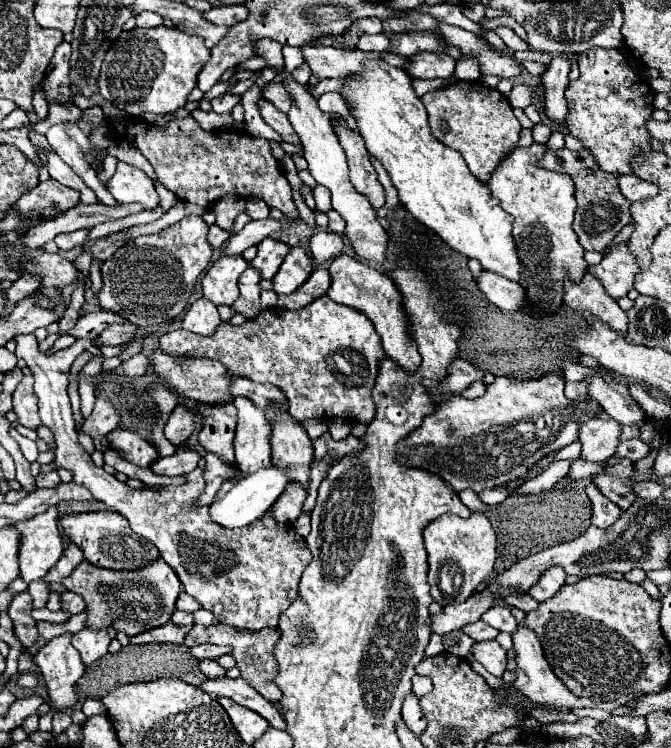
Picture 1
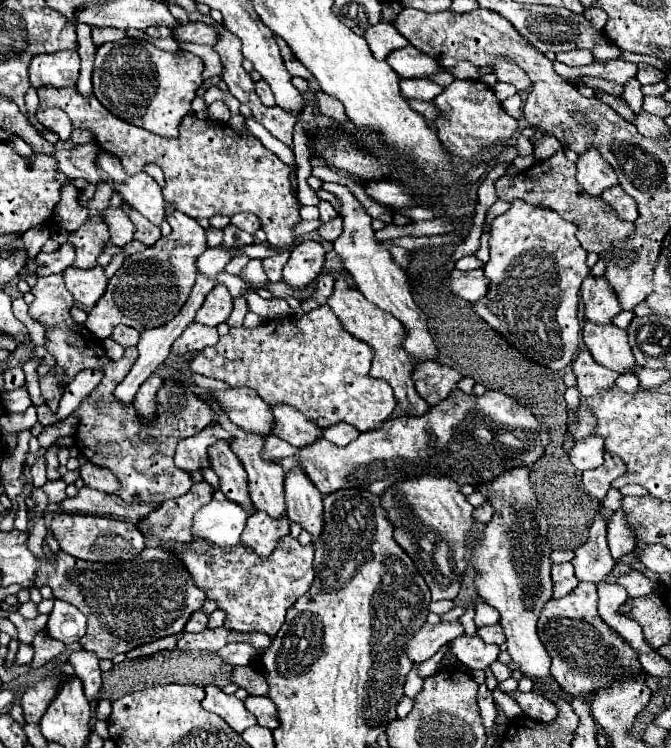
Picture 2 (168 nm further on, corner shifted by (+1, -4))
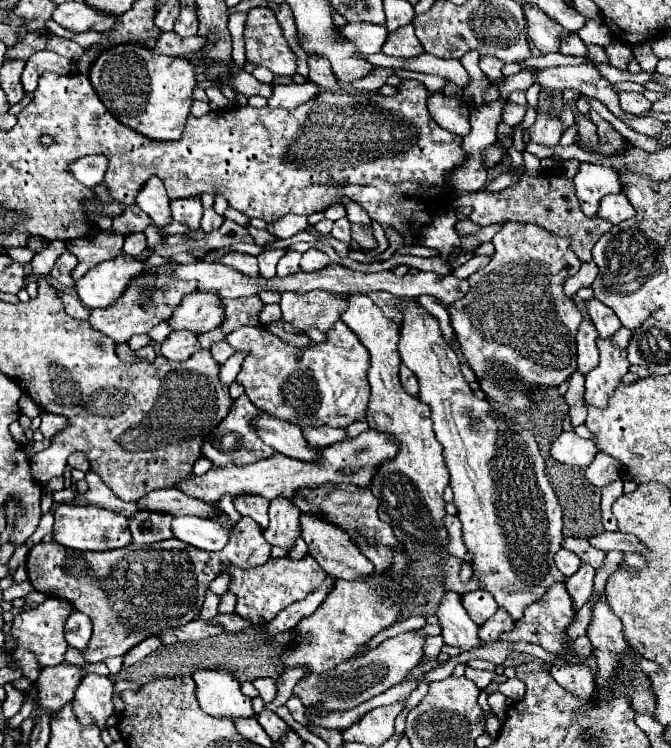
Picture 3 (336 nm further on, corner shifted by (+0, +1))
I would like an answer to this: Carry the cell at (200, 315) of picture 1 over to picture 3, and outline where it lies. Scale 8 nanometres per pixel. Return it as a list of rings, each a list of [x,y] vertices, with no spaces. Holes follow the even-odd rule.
[[[187,329],[171,331],[171,337],[167,337],[167,341],[161,345],[161,355],[169,361],[185,361],[201,349],[197,337],[197,333]]]

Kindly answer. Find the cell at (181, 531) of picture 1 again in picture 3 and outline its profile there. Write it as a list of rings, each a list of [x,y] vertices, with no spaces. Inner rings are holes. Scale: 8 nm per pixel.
[[[307,553],[303,559],[291,559],[291,557],[277,557],[269,559],[265,565],[251,567],[251,569],[239,569],[239,567],[227,567],[219,575],[229,575],[229,591],[237,597],[235,613],[243,619],[251,621],[253,625],[271,621],[279,611],[283,611],[287,605],[301,601],[307,597],[307,593],[313,593],[327,577],[323,573],[321,565]]]

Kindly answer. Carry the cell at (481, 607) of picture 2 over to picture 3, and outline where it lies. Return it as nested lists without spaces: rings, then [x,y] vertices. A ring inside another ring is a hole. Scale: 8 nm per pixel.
[[[477,589],[477,591],[469,591],[463,595],[463,607],[467,609],[469,617],[477,623],[477,625],[483,625],[491,615],[497,613],[497,603],[495,599],[491,597],[491,593],[483,591],[483,589]]]

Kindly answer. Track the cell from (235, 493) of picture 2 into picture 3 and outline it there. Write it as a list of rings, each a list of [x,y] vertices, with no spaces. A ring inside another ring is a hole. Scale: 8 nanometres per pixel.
[[[237,495],[233,499],[233,503],[235,503],[235,509],[241,515],[251,517],[263,529],[267,527],[267,499],[265,497],[259,497],[259,495]]]

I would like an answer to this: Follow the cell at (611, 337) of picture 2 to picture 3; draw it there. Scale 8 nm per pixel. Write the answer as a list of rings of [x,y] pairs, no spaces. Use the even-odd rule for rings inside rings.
[[[597,337],[599,365],[585,375],[585,403],[595,407],[607,405],[607,397],[621,385],[621,377],[629,371],[627,351],[617,347],[611,339]]]

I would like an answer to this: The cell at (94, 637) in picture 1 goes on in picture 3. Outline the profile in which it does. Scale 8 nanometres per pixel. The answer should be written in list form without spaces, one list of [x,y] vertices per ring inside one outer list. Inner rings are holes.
[[[87,673],[79,683],[73,699],[73,711],[83,721],[95,723],[99,729],[105,727],[107,717],[113,713],[113,683],[109,677]]]

